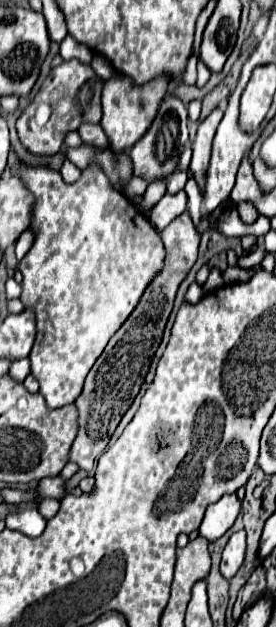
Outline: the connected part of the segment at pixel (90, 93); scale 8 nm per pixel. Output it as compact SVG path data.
M78 59L60 63L50 71L48 79L44 81L34 101L20 115L16 123L20 141L28 147L28 151L36 155L54 155L60 149L68 131L76 131L82 121L88 121L88 123L100 121L102 87L104 87L104 81L98 79L98 75L94 75L92 65L82 63Z

